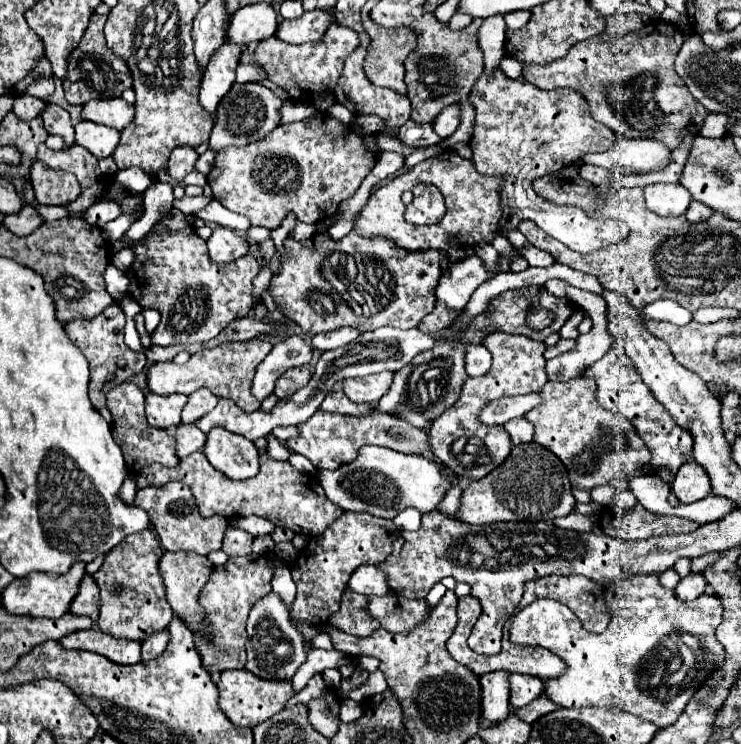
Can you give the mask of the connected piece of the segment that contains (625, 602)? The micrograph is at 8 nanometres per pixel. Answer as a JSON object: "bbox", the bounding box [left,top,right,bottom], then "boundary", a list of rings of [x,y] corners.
{"bbox":[511,573,723,727],"boundary":[[[659,573],[631,575],[611,583],[605,589],[605,601],[613,617],[609,627],[599,635],[587,633],[575,613],[553,599],[537,599],[515,615],[511,625],[513,643],[545,647],[557,653],[567,665],[561,679],[545,683],[545,695],[551,701],[561,707],[621,707],[623,711],[655,723],[657,727],[667,727],[677,721],[695,691],[723,663],[723,649],[715,637],[721,623],[721,599],[703,593],[693,601],[681,601],[675,597],[675,591],[661,585],[659,577]]]}

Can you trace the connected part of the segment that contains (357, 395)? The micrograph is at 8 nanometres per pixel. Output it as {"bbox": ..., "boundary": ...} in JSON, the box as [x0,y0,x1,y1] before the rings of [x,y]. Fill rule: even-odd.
{"bbox":[343,371,393,405],"boundary":[[[383,371],[377,375],[345,379],[343,391],[355,403],[375,405],[387,393],[387,389],[391,387],[391,381],[393,381],[393,371]]]}

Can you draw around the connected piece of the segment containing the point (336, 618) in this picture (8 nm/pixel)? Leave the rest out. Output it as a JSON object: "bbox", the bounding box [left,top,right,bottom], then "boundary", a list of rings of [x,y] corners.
{"bbox":[329,589,379,637],"boundary":[[[349,589],[341,599],[341,609],[329,617],[329,623],[357,637],[365,637],[371,631],[379,629],[379,623],[375,619],[369,619],[369,613],[365,611],[365,595],[357,595]]]}

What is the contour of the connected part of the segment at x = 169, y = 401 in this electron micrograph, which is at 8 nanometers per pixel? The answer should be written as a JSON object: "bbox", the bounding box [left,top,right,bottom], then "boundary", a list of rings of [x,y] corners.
{"bbox":[145,395,187,429],"boundary":[[[153,395],[145,397],[145,417],[149,425],[159,429],[177,427],[181,423],[181,411],[187,403],[187,395]]]}

